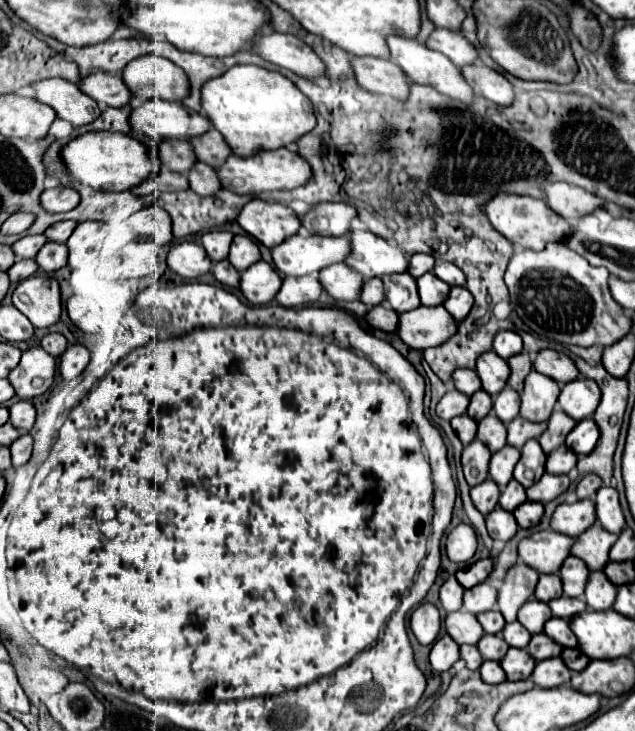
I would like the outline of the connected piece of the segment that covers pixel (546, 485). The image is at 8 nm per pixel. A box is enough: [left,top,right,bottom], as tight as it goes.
[526,474,570,502]

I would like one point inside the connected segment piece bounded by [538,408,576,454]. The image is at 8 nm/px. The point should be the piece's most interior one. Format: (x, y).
(559, 426)

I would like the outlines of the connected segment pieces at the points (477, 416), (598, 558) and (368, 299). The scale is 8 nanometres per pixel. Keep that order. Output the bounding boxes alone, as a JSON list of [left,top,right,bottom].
[[468,390,492,422],[572,524,616,572],[360,278,384,306]]

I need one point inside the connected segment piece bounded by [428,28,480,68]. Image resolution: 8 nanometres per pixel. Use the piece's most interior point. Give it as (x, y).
(452, 44)

